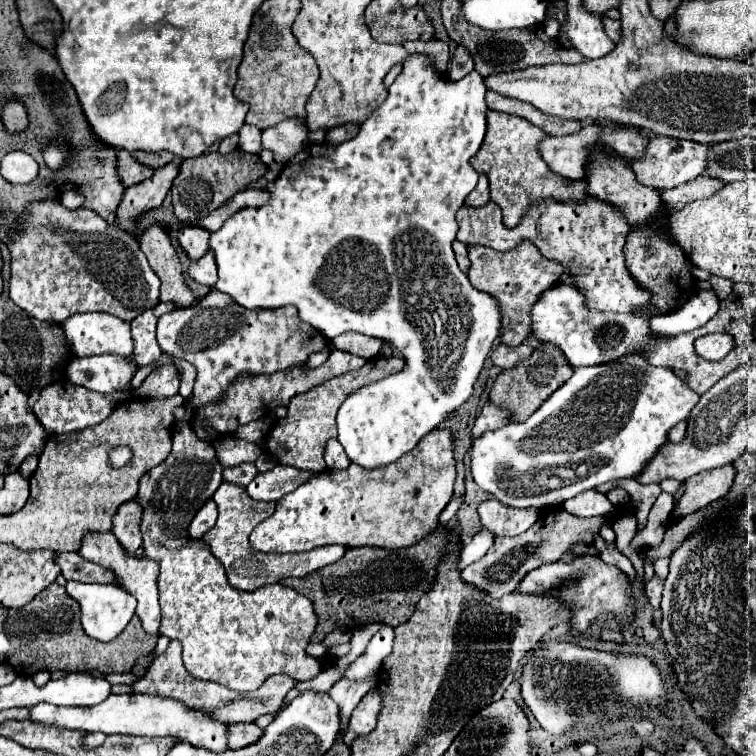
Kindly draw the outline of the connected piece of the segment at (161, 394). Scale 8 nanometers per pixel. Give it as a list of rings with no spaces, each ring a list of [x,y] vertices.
[[[162,364],[144,380],[136,394],[140,398],[168,398],[178,394],[178,386],[180,386],[178,368],[174,364]]]

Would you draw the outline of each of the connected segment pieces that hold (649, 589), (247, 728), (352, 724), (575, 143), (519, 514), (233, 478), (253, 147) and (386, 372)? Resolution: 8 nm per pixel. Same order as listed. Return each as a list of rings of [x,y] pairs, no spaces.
[[[656,574],[650,578],[645,584],[645,593],[648,596],[648,600],[650,600],[650,604],[652,604],[652,608],[656,610],[656,614],[660,614],[660,602],[662,598],[662,590],[663,590],[664,582],[661,581]]]
[[[230,724],[228,728],[228,742],[230,748],[246,748],[248,744],[256,744],[256,740],[260,740],[262,730],[256,724]]]
[[[370,690],[358,704],[358,708],[352,712],[348,728],[342,736],[342,742],[352,746],[352,742],[358,736],[366,736],[376,728],[376,716],[380,712],[380,694],[378,690]]]
[[[590,124],[590,126],[584,126],[580,132],[574,132],[574,134],[568,134],[568,136],[546,136],[544,142],[538,144],[538,150],[540,150],[540,156],[544,158],[546,166],[562,176],[562,178],[568,178],[568,180],[582,180],[586,176],[586,170],[584,170],[584,164],[588,162],[588,146],[590,144],[596,144],[602,148],[602,144],[598,142],[598,126],[596,124]]]
[[[488,498],[478,506],[482,526],[496,536],[518,536],[526,532],[540,516],[536,508],[504,508],[496,498]]]
[[[240,464],[236,468],[226,468],[224,470],[224,482],[230,482],[230,484],[246,488],[254,480],[256,474],[258,474],[258,470],[256,470],[254,464]]]
[[[244,124],[238,134],[240,134],[240,148],[244,152],[248,152],[248,154],[260,154],[262,152],[262,140],[260,140],[262,132],[258,128]]]
[[[376,356],[372,360],[368,360],[362,368],[358,368],[356,372],[348,372],[342,376],[336,376],[304,394],[298,394],[292,398],[290,406],[288,406],[288,418],[278,420],[276,426],[270,432],[270,440],[268,440],[268,450],[282,462],[294,468],[302,468],[302,470],[314,470],[314,472],[322,472],[326,470],[324,464],[324,446],[328,438],[336,438],[336,412],[340,408],[340,404],[346,400],[348,394],[352,394],[354,390],[372,384],[380,378],[386,378],[398,370],[404,368],[404,360],[400,356]]]

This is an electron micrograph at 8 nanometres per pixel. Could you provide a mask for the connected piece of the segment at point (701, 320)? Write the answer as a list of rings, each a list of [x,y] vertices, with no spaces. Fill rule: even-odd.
[[[696,290],[696,296],[682,304],[676,312],[660,314],[650,320],[650,328],[656,336],[676,336],[700,328],[718,310],[718,296],[712,290]]]

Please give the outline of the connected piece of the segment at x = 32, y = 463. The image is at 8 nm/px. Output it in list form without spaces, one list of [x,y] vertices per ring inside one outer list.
[[[29,455],[20,465],[18,472],[24,476],[24,478],[29,478],[34,470],[36,470],[39,463],[39,458],[36,455]]]

